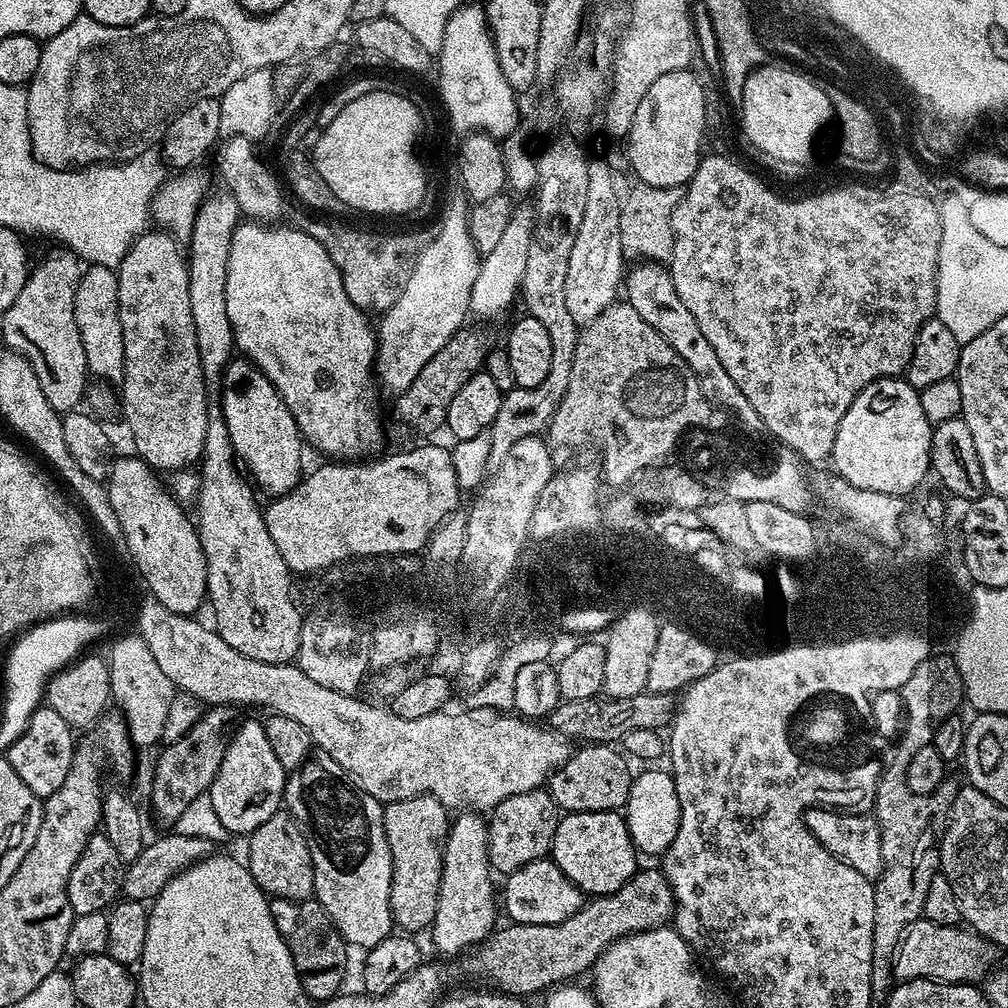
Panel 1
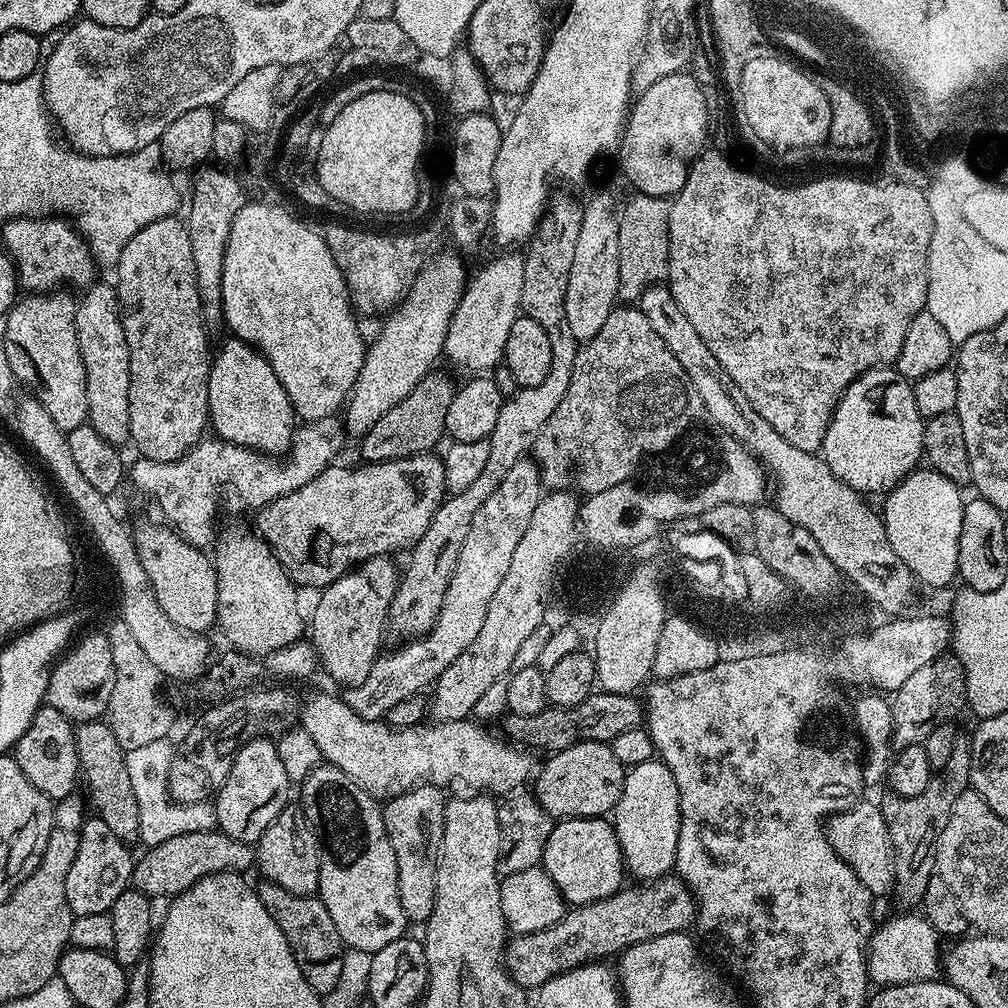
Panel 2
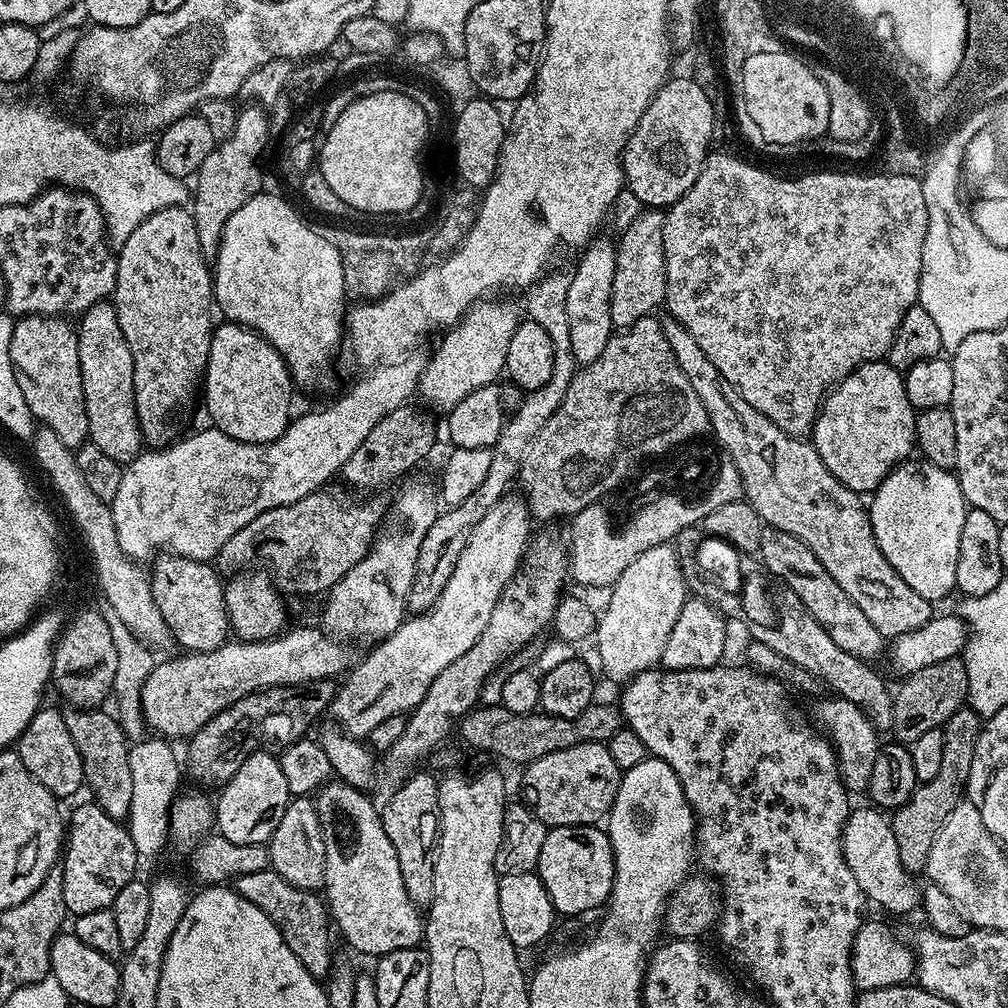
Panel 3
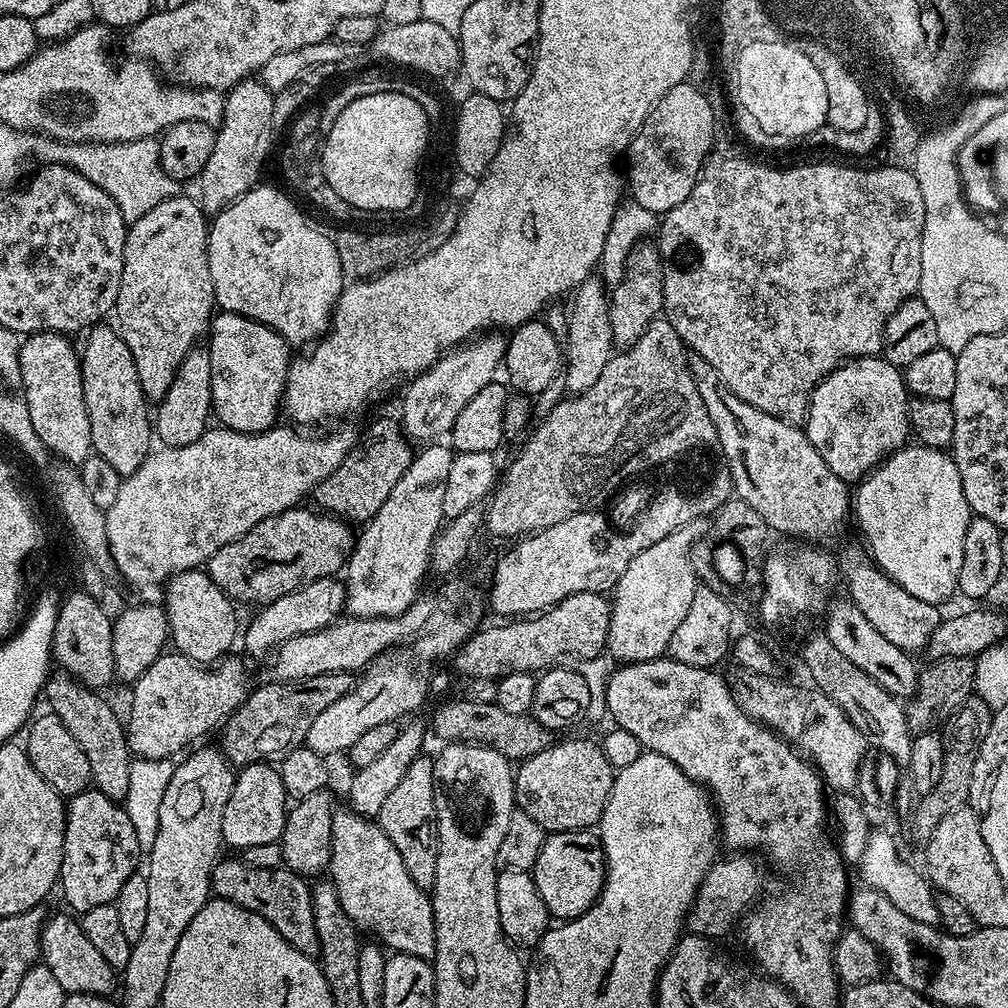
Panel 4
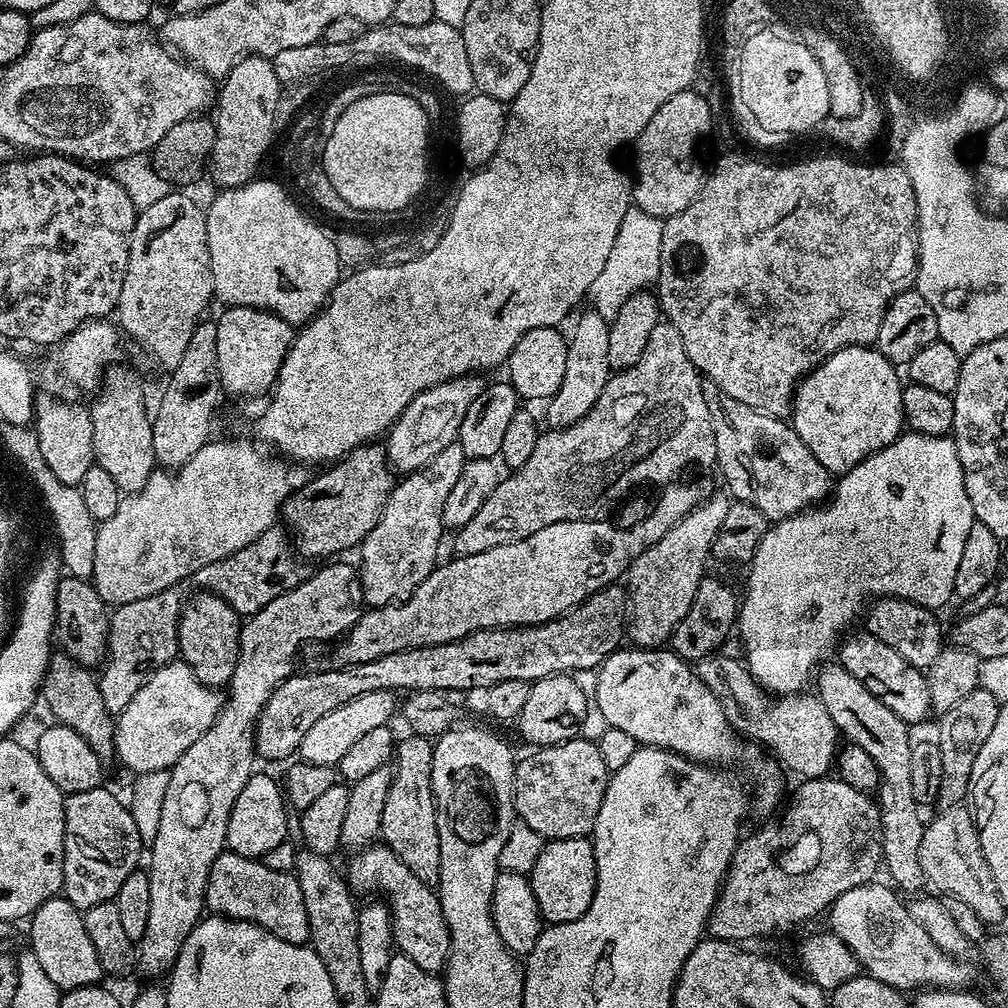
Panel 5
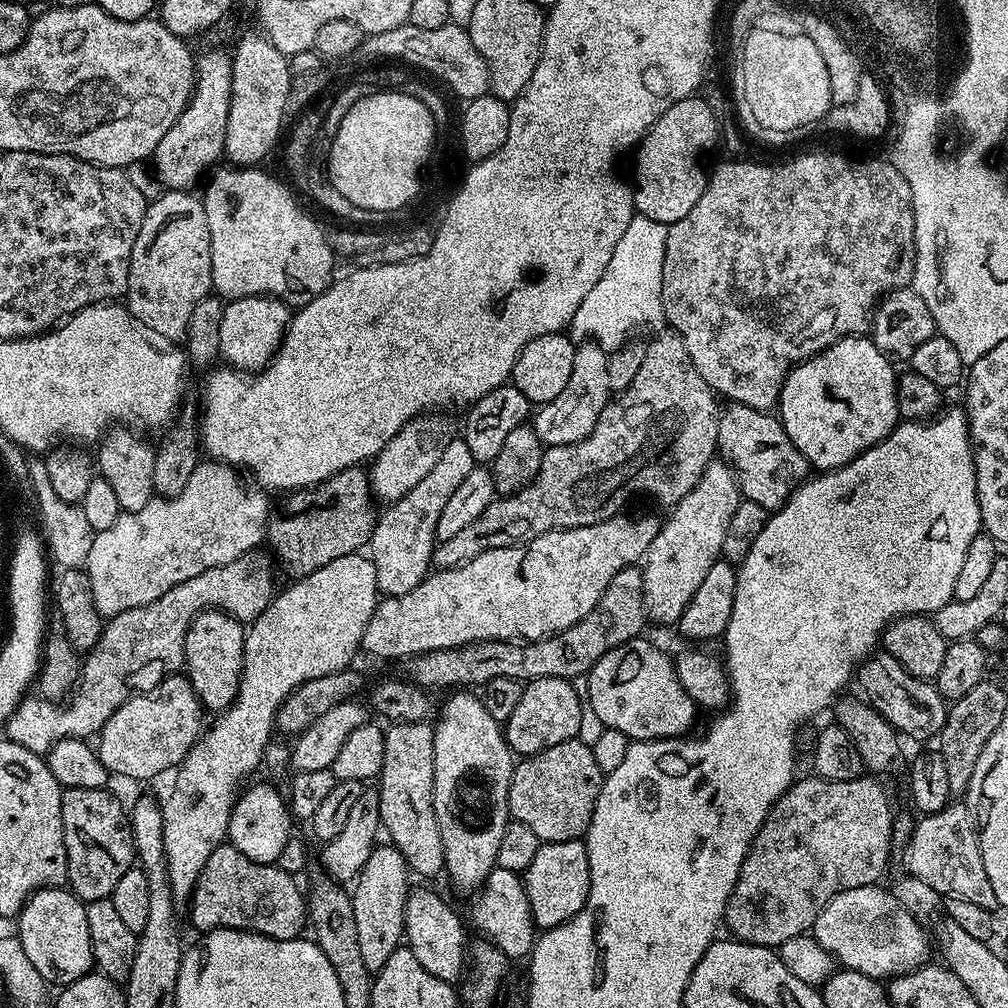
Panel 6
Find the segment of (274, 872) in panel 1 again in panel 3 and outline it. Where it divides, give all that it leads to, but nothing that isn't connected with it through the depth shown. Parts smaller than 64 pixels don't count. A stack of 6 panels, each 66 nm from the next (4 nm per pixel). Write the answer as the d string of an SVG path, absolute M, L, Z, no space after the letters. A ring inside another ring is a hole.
M312 796L289 799L286 814L282 814L282 822L278 822L278 830L274 830L267 845L268 863L273 872L282 874L286 882L299 888L323 889L326 874L326 842L318 818L316 801Z

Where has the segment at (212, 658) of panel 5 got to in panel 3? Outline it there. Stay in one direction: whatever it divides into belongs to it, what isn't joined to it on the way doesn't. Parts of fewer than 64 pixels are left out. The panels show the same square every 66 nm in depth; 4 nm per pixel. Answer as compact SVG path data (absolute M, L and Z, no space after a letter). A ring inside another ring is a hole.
M160 554L150 568L154 602L166 622L171 639L189 653L209 652L229 639L230 629L224 597L225 581L211 563L185 556Z

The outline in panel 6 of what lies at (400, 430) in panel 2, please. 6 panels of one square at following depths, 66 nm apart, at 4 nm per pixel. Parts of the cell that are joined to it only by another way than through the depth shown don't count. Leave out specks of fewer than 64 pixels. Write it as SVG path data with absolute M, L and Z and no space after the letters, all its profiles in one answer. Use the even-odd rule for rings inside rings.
M363 467L348 468L329 480L323 480L314 488L292 490L280 505L273 507L268 514L266 544L274 557L275 563L285 572L288 578L299 578L322 570L329 562L346 558L346 554L360 552L371 541L372 531L378 519L378 508L372 495L372 481Z

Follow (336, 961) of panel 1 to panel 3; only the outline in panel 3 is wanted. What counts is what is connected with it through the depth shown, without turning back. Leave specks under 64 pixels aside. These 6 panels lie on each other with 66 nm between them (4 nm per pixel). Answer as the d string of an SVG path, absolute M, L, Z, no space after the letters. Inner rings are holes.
M271 867L258 870L258 874L242 874L236 877L234 887L238 894L242 894L242 898L254 902L254 906L258 906L258 910L262 910L262 914L266 914L266 918L270 918L274 926L278 926L286 946L294 950L294 958L298 958L298 962L302 962L302 966L306 966L312 976L327 977L334 961L334 928L330 923L327 903L315 891L286 882L286 878L273 872Z

